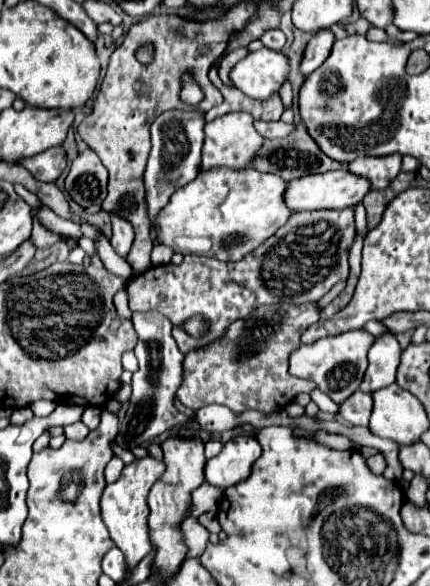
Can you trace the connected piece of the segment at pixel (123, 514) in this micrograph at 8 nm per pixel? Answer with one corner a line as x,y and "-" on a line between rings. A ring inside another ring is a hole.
147,456
147,458
141,458
129,466
125,466
121,478
117,482
109,484
103,492
103,498
101,498
103,522
109,530
115,546
123,552
125,564
129,566
129,570
133,570
133,566
137,566
137,562
141,562
141,558
145,558
145,554
149,554
151,544
149,544
149,528
147,528
147,516
149,516
147,494
149,494
153,482
157,482
163,472
165,472
165,464

